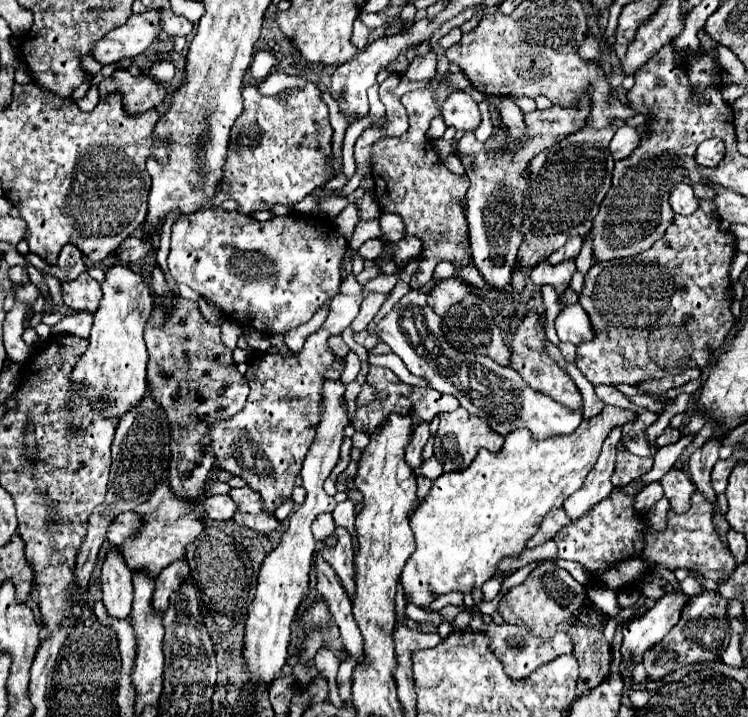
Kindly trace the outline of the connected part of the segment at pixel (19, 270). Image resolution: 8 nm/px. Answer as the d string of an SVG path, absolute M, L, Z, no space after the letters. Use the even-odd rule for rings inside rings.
M11 266L11 268L9 268L9 278L11 278L13 282L17 282L17 284L33 284L33 282L29 280L29 274L27 274L27 270L25 270L23 266Z

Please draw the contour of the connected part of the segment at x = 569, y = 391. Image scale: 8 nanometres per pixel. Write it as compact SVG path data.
M531 312L523 324L517 328L515 332L515 338L511 342L511 368L537 392L553 398L555 402L567 406L569 410L579 410L581 408L581 394L577 390L577 386L569 380L567 374L563 374L561 368L557 368L557 364L549 358L549 356L543 356L543 340L545 340L545 332L543 332L543 326L545 326L545 320Z

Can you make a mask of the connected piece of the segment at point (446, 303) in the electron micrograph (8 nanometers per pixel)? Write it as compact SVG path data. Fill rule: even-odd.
M451 278L451 280L443 280L439 282L427 296L427 302L431 304L431 308L443 316L447 312L447 308L459 300L463 300L463 296L471 294L469 286L459 280L459 278Z

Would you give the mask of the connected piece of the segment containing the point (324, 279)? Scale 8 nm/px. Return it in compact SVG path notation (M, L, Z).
M205 208L181 216L173 224L171 252L167 262L175 282L187 284L239 324L249 324L263 334L287 334L289 330L309 322L327 300L339 294L345 252L347 240L325 218L287 214L269 222L257 222L255 218L239 212Z

